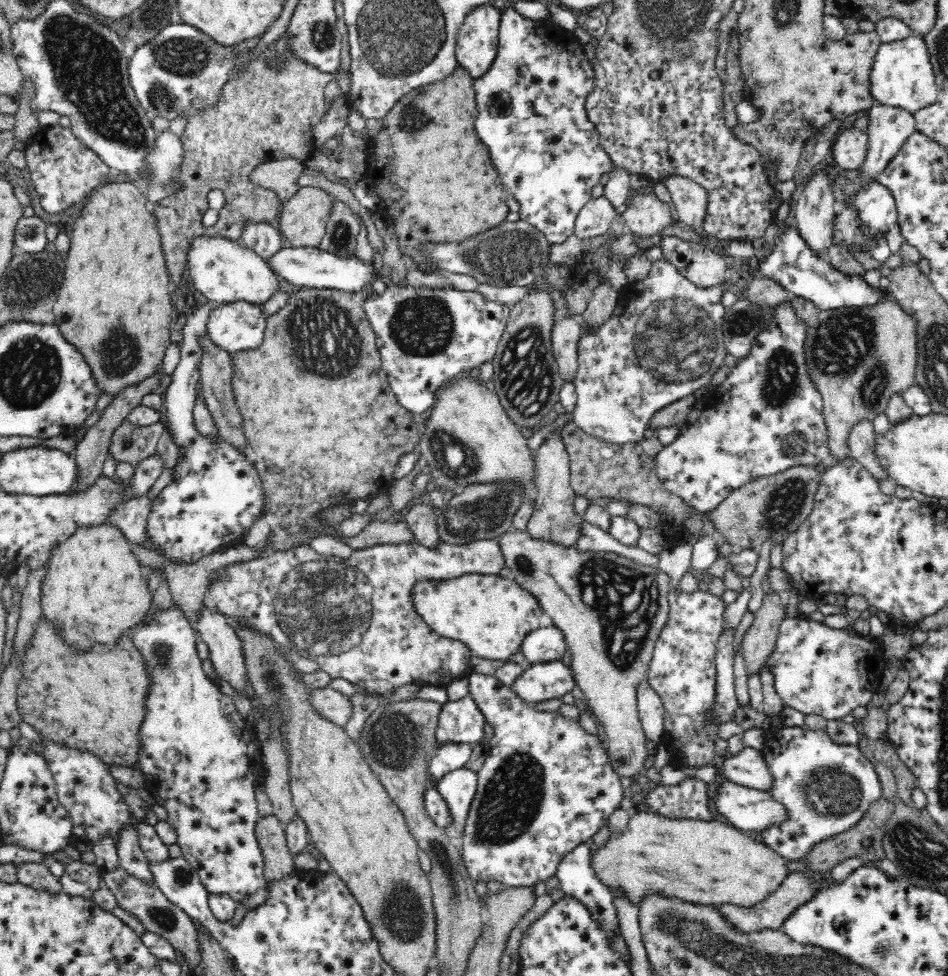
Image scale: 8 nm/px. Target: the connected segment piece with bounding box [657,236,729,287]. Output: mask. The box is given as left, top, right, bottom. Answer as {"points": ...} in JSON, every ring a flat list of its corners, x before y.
{"points":[[664,236,657,245,662,248,663,258,676,265,699,287,721,283,728,277,729,261,717,249,710,250,710,247,676,236]]}

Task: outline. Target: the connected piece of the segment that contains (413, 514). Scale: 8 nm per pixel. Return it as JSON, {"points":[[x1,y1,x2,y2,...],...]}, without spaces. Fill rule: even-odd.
{"points":[[424,503,414,504,406,512,404,520,412,531,414,540,420,544,433,547,437,540,440,539,436,526,437,516]]}

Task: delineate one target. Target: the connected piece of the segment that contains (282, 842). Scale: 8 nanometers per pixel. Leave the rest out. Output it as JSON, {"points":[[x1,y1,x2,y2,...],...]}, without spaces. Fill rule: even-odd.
{"points":[[274,815,259,817,254,825,256,841,263,858,263,877,266,881,276,881,288,876,294,867,293,859,287,851,284,825]]}

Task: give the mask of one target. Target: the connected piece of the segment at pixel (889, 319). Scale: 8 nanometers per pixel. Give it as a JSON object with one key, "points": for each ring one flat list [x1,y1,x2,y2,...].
{"points":[[886,296,874,304,822,309,807,325,803,351,808,378,821,396,825,445,838,461,852,457,848,438,856,426,883,414,892,397,915,384,915,319]]}

